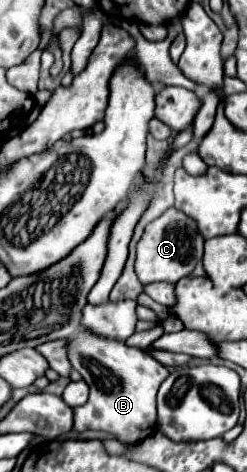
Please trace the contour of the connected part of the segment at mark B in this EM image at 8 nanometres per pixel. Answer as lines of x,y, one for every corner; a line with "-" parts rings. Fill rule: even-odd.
81,330
69,340
69,360
91,388
89,400
73,408
75,430
103,430
119,442
139,444
157,430
157,390
169,376
169,370
139,348
129,348
125,342
103,340

